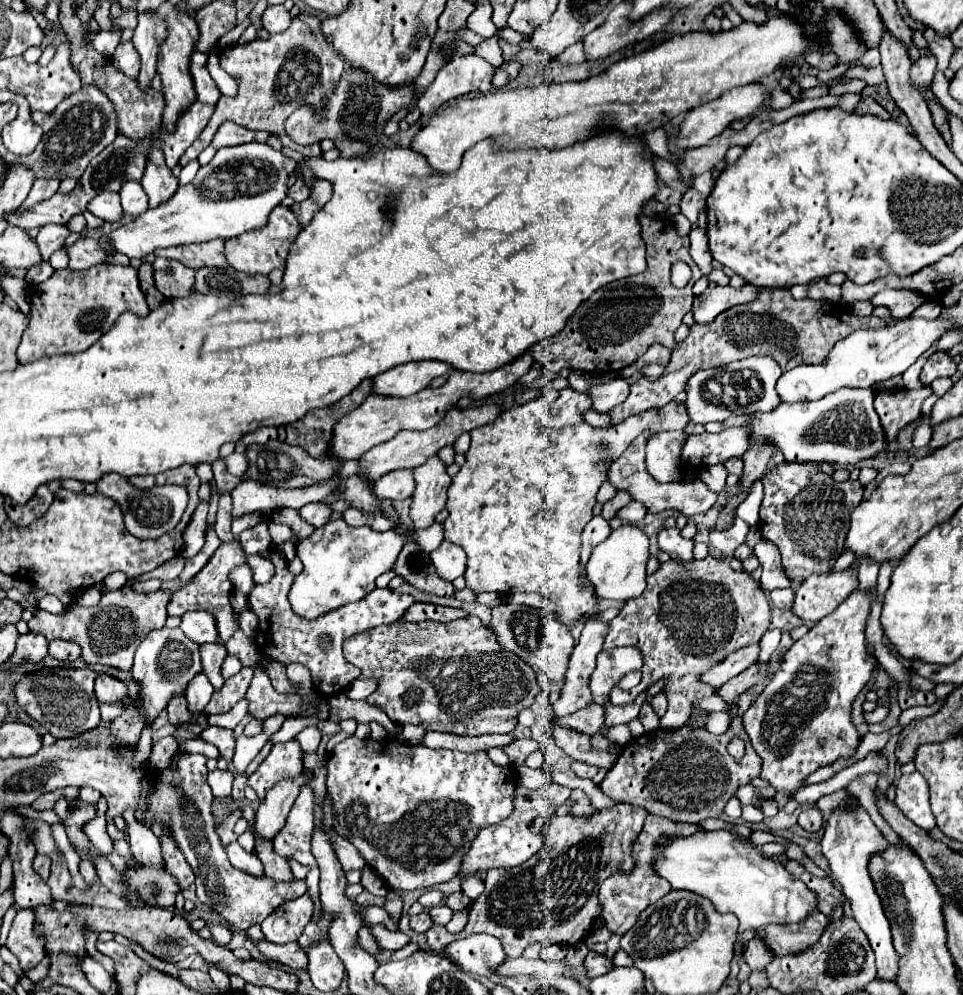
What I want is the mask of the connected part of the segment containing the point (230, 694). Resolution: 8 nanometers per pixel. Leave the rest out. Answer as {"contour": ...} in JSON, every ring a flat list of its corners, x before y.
{"contour":[[241,668,239,674,225,680,225,686,211,696,211,700,205,708,205,714,211,716,211,714,229,712,245,696,251,678,253,678,253,668]]}

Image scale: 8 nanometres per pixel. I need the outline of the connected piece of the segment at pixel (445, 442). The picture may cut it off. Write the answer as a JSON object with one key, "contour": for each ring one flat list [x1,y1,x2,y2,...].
{"contour":[[485,404,485,406,479,406,479,408,467,408,467,410,459,410,459,408,451,408,447,410,445,418,425,430,425,432,401,432,397,434,397,438,389,440,389,442,383,442,381,446,375,446,373,450,365,452,361,458,359,458,359,470,357,470,357,476,365,482,365,484,375,484,381,476,393,472,393,470,403,470,403,468,417,468,425,462,425,458,437,454,443,446,449,446,457,440,457,436,461,436,463,432,471,432,473,428,477,426,485,426,485,422,493,422,493,418,497,418,499,414,499,406,493,406,493,404]]}

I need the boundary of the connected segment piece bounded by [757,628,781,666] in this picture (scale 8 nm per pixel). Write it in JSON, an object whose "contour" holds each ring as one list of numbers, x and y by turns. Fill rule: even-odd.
{"contour":[[769,628,767,630,767,634,761,638,761,642,759,642,759,646,761,646,761,650,759,650,759,662,757,664,765,664,765,662,769,662,769,658,771,658,771,654,777,650,777,646,779,646,779,640,781,640,781,632,779,630,775,630,775,628]]}

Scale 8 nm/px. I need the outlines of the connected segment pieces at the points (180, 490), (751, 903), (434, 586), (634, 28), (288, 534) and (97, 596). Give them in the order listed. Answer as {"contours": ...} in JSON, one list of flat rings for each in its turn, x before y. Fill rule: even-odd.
{"contours":[[[109,474,101,478,101,482,97,482,97,490,121,506,127,532,139,540,159,538,171,532,179,524,187,506,187,490,183,486,155,486,151,490,139,490,139,488,135,490,135,486,125,476,119,474]],[[713,830,713,832,695,832,691,836,671,836,667,840,667,846,661,854,657,854,651,862,653,872,661,878,665,878,673,890,689,890,695,892,703,898,707,898,717,912,733,912,739,918,738,938,737,941,741,946,741,953,735,954,731,961,731,971,729,979,736,978,739,973,739,961,742,959,746,944,754,936,754,934,763,928,765,924,793,924,793,922,801,922,801,918,805,918,809,912,815,910,817,906,817,898,815,894,797,878,793,878,783,862,775,860,775,858,767,858,761,854,761,850,757,850,755,846,751,846,747,840,741,840,739,836,731,834,729,830]],[[407,542,399,552,393,572,417,590,425,590,437,596,453,594,453,586,437,576,433,564,429,562,429,556,421,554,421,550,417,550,417,546,413,546,411,542]],[[621,2,609,12,605,22,597,30,587,34,587,38,583,40,587,60,605,58,629,44,645,40,647,36,661,30,673,16,669,14,669,10,657,10,657,14,651,14,649,18,645,18,645,22,629,22,625,14,629,14,629,6]],[[275,522,268,523,269,533,272,537,273,541,277,543,277,545,282,544,285,541,291,541,293,544,297,546,300,540,295,538,293,531,283,524,277,524]],[[94,586,87,588,87,590,82,590,79,594,79,604,83,607,96,606,102,597,102,592,97,590]]]}

